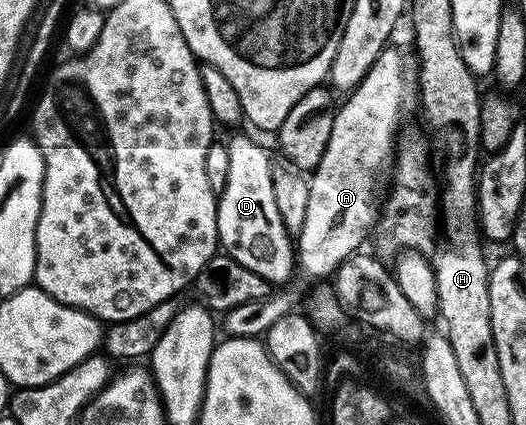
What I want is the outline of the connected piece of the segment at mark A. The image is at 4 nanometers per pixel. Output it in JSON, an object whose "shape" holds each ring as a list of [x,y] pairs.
{"shape":[[[388,45],[384,47],[381,54],[377,57],[377,61],[371,68],[369,69],[369,73],[363,80],[358,83],[355,87],[355,90],[350,92],[346,96],[347,99],[343,103],[343,108],[336,110],[334,112],[334,119],[332,121],[332,132],[329,134],[329,141],[328,144],[325,145],[324,155],[320,159],[320,163],[314,169],[313,174],[310,176],[309,179],[309,201],[308,201],[308,208],[305,211],[305,221],[304,227],[301,229],[299,235],[297,236],[297,271],[298,274],[301,276],[304,275],[307,279],[319,279],[315,281],[323,281],[326,277],[334,276],[335,271],[338,269],[341,264],[346,261],[346,259],[350,258],[351,255],[355,254],[362,248],[363,242],[367,239],[367,234],[372,231],[373,228],[376,226],[377,220],[380,218],[381,215],[381,195],[379,199],[379,183],[383,183],[386,181],[388,182],[389,176],[392,174],[393,171],[393,160],[396,158],[397,155],[397,138],[395,139],[395,134],[399,131],[399,122],[403,119],[403,106],[407,103],[407,94],[412,94],[413,91],[413,84],[416,82],[417,79],[417,60],[412,54],[410,50],[407,51],[398,51],[395,48],[395,45]]]}

